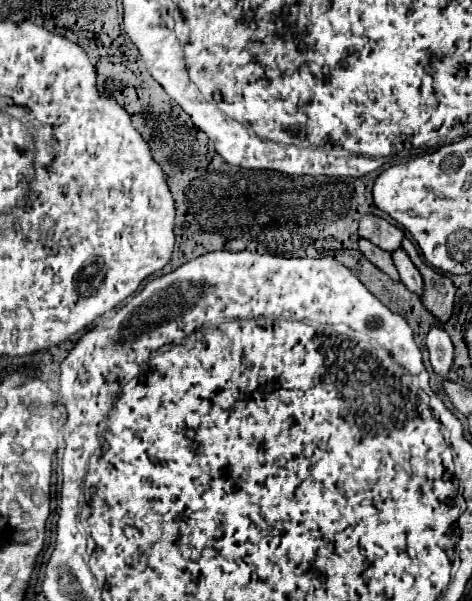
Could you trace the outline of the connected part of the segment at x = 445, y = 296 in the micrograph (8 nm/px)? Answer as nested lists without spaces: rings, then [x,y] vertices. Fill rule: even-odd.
[[[404,239],[402,247],[404,247],[404,251],[408,253],[408,257],[412,259],[412,263],[416,265],[416,269],[418,269],[418,271],[422,273],[422,277],[424,277],[424,289],[426,289],[426,291],[424,291],[424,297],[422,297],[424,307],[426,307],[440,323],[446,323],[446,321],[450,319],[450,315],[452,315],[452,309],[454,309],[456,287],[452,285],[452,281],[450,281],[444,273],[440,273],[440,271],[428,267],[428,265],[424,263],[424,259],[420,257],[420,253],[416,251],[416,247],[412,245],[410,239]]]

